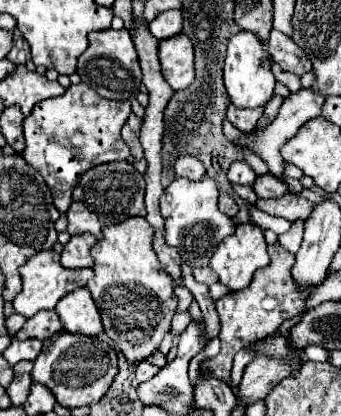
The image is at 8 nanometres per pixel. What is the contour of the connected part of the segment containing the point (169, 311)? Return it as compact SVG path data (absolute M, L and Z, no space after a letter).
M144 217L112 223L102 229L102 239L90 249L94 259L94 279L88 289L102 315L104 331L114 339L130 363L138 363L152 355L170 329L178 299L174 295L174 281L162 271L152 249L152 227Z

